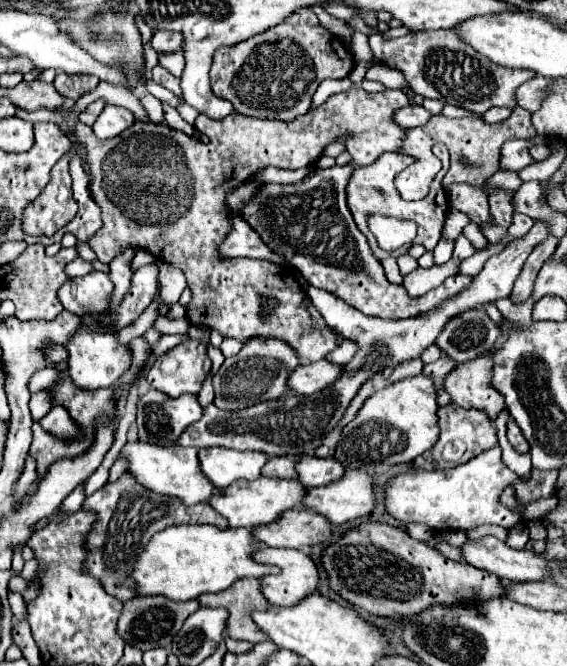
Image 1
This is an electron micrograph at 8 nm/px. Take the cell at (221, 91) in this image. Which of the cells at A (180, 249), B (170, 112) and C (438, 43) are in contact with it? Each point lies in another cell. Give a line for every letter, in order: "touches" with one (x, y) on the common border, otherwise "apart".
A: touches (271, 119)
B: apart
C: touches (352, 68)

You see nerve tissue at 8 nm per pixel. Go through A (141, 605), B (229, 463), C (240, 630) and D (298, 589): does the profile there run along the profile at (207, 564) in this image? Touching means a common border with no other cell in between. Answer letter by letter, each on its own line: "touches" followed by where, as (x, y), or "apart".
A: touches (168, 597)
B: apart
C: touches (229, 586)
D: touches (266, 563)

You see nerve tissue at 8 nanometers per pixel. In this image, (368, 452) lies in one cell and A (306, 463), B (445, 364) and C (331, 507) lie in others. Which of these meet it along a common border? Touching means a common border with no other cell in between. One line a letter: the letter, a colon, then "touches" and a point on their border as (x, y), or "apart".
A: touches (339, 463)
B: touches (427, 375)
C: touches (357, 469)

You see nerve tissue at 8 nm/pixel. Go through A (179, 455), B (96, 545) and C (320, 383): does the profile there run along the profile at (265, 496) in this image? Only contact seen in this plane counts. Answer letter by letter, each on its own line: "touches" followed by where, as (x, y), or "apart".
A: touches (217, 496)
B: touches (219, 513)
C: apart

